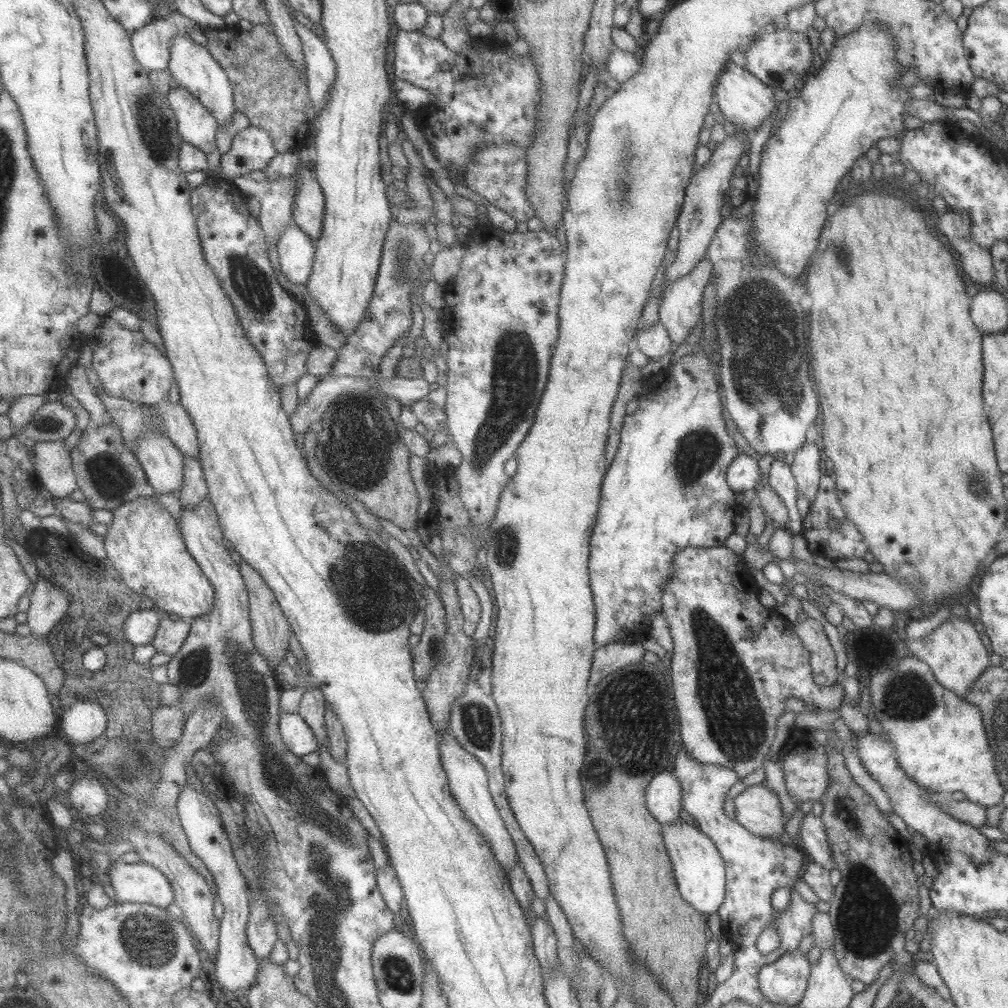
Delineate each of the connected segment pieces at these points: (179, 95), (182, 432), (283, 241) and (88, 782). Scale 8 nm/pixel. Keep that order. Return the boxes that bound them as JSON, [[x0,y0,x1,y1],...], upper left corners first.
[[168,86,222,174],[159,400,201,459],[277,222,316,286],[66,776,114,816]]

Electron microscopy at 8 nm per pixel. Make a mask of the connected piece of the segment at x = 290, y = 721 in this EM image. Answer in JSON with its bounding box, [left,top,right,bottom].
[280,713,319,759]

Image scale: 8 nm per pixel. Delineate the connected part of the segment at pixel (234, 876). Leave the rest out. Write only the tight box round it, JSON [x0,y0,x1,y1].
[177,785,259,1001]

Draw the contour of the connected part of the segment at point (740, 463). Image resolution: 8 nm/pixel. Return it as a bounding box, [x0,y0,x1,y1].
[725,452,759,494]

